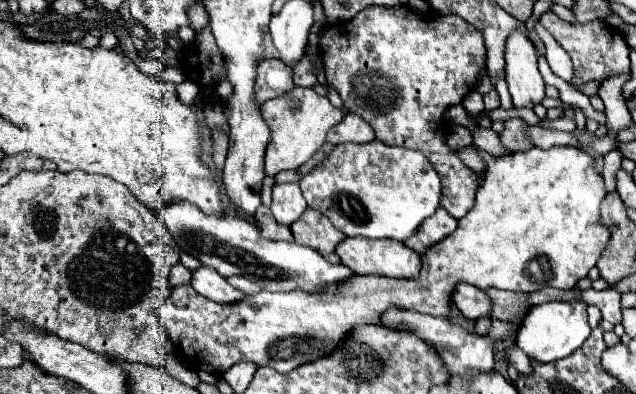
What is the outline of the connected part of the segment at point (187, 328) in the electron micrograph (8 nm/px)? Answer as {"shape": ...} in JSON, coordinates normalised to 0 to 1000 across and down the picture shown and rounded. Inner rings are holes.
{"shape":[[[835,373],[829,383],[813,383],[785,401],[752,376],[750,383],[761,401],[766,434],[763,459],[750,480],[747,520],[731,551],[722,556],[722,571],[709,596],[693,607],[693,617],[684,617],[684,627],[665,637],[659,708],[558,698],[558,708],[546,708],[546,718],[533,718],[533,728],[520,728],[520,739],[495,739],[495,749],[483,749],[480,739],[410,739],[388,749],[366,774],[329,764],[300,723],[281,723],[272,728],[269,754],[250,784],[250,820],[263,840],[278,891],[291,901],[297,931],[310,942],[335,942],[347,957],[369,921],[392,916],[404,931],[420,926],[439,947],[454,947],[464,931],[514,906],[520,891],[536,881],[558,825],[596,825],[596,799],[602,799],[602,789],[608,789],[615,774],[684,805],[706,805],[709,749],[722,718],[737,718],[753,734],[778,728],[822,744],[835,744],[841,734],[847,739],[863,723],[876,734],[904,734],[907,713],[923,703],[926,683],[936,678],[958,607],[958,581],[942,561],[942,515],[951,505],[951,470],[948,449],[932,429],[936,404],[904,373]]]}

